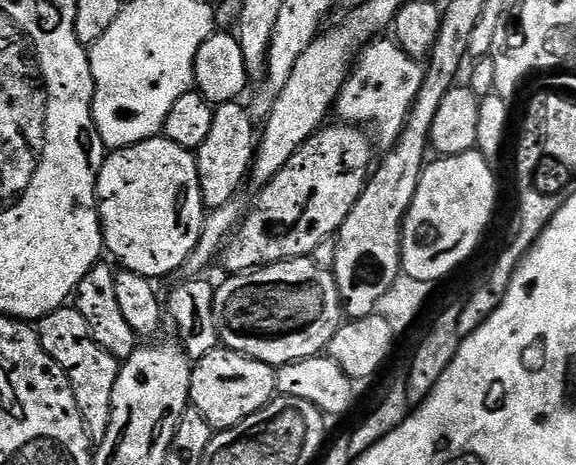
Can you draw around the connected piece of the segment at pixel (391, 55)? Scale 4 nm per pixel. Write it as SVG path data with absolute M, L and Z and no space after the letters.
M390 38L375 39L362 49L350 69L350 77L340 90L336 105L337 119L368 130L377 147L388 150L400 138L400 130L404 130L404 122L425 78L423 65L412 59L397 42Z

